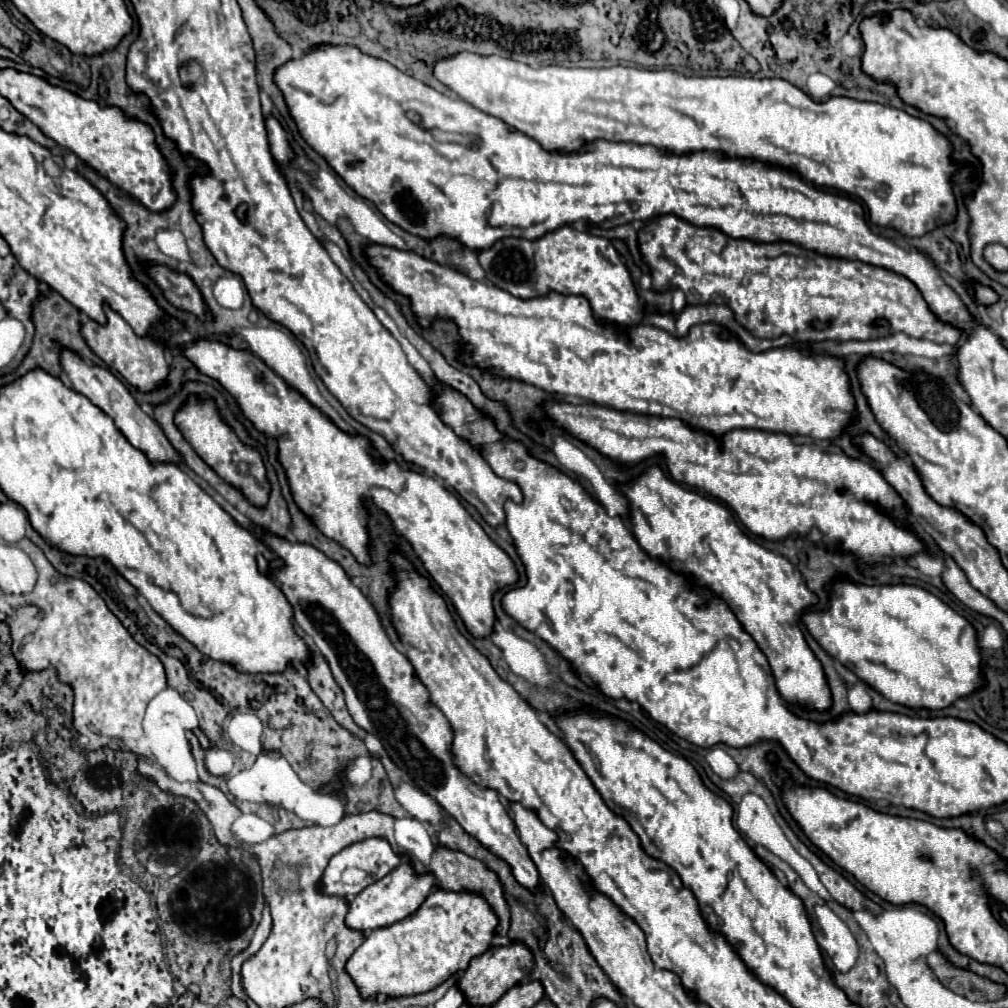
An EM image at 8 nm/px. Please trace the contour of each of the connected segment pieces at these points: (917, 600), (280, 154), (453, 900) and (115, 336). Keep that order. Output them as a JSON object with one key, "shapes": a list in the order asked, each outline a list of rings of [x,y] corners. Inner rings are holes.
{"shapes":[[[[843,580],[833,582],[831,592],[831,608],[827,612],[805,614],[803,624],[829,656],[847,666],[887,700],[907,708],[941,710],[985,686],[975,628],[931,592],[907,584],[857,586]]],[[[271,116],[265,120],[265,126],[267,126],[267,136],[269,136],[269,148],[271,148],[271,154],[277,162],[281,164],[287,164],[291,158],[293,158],[293,152],[291,152],[291,146],[287,142],[287,134],[285,130],[281,128],[281,124]]],[[[435,888],[407,918],[387,928],[367,932],[363,944],[347,960],[345,970],[365,1000],[373,1000],[381,994],[387,998],[423,994],[437,988],[453,974],[463,972],[471,958],[489,950],[495,926],[497,916],[487,908],[481,896]]],[[[107,304],[103,306],[107,324],[97,324],[95,320],[85,320],[81,324],[81,336],[89,344],[89,348],[113,370],[117,370],[129,384],[133,384],[139,390],[153,390],[157,384],[161,384],[167,378],[169,362],[165,358],[163,346],[153,340],[153,336],[137,336],[133,328]]]]}

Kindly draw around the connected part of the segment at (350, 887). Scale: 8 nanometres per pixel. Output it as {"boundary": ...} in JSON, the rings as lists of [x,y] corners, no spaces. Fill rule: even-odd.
{"boundary":[[[371,838],[371,840],[363,840],[363,842],[357,842],[357,844],[351,844],[347,846],[345,850],[341,850],[339,854],[335,854],[325,872],[323,872],[323,894],[329,894],[329,896],[341,896],[341,898],[353,898],[357,896],[363,888],[371,886],[373,882],[381,880],[385,874],[389,874],[397,864],[399,864],[399,856],[391,850],[389,842],[383,840],[383,838]]]}

